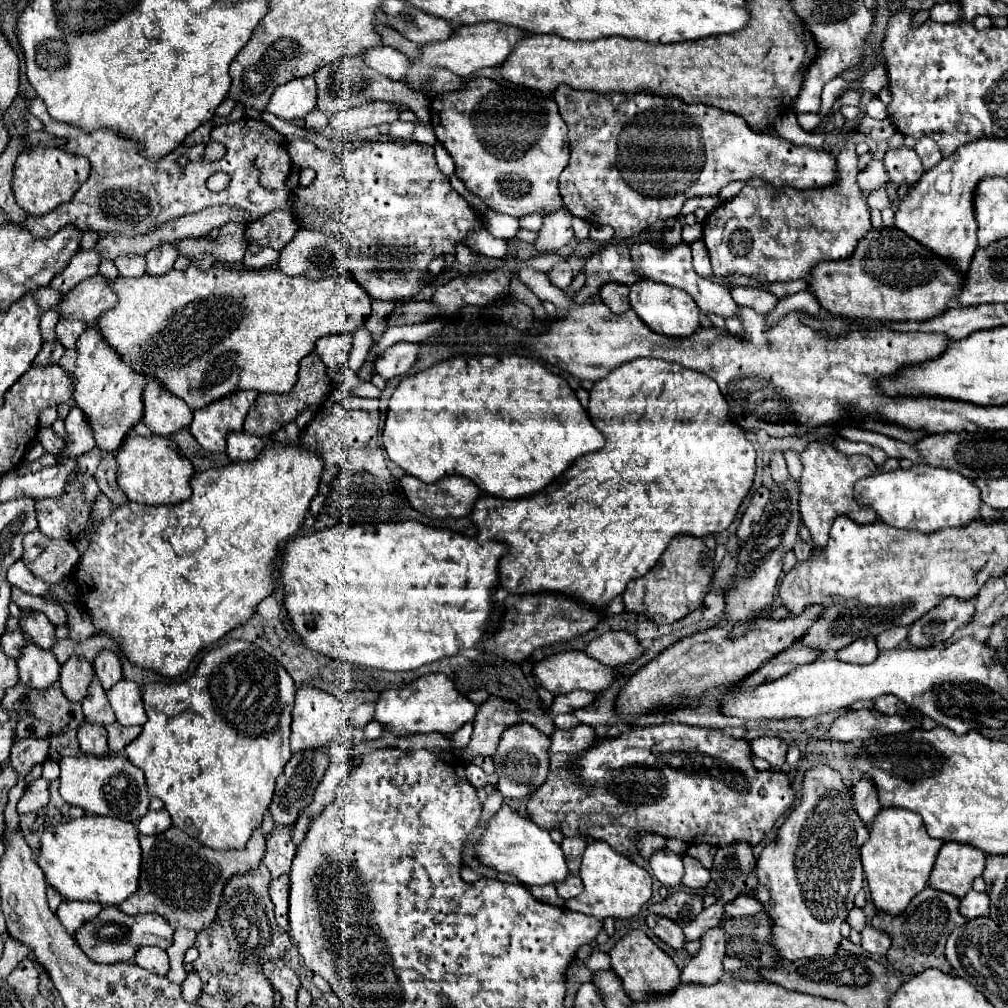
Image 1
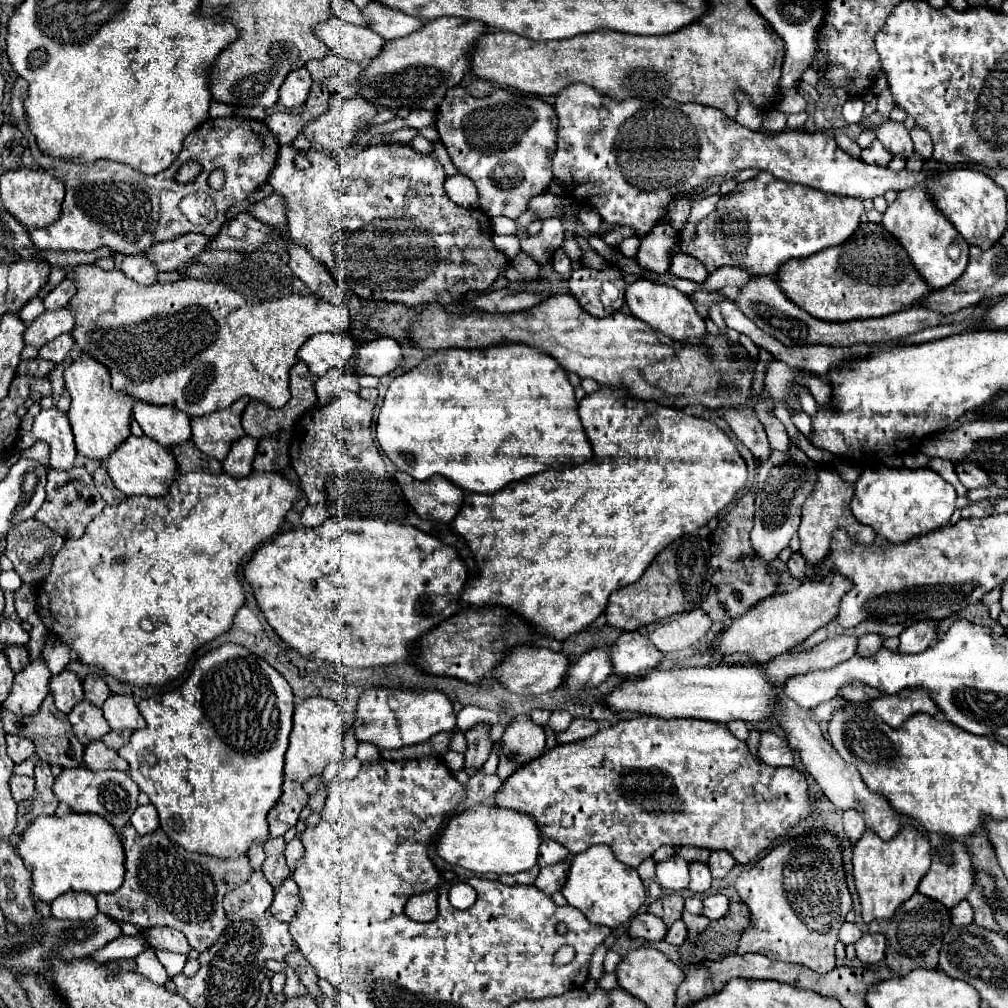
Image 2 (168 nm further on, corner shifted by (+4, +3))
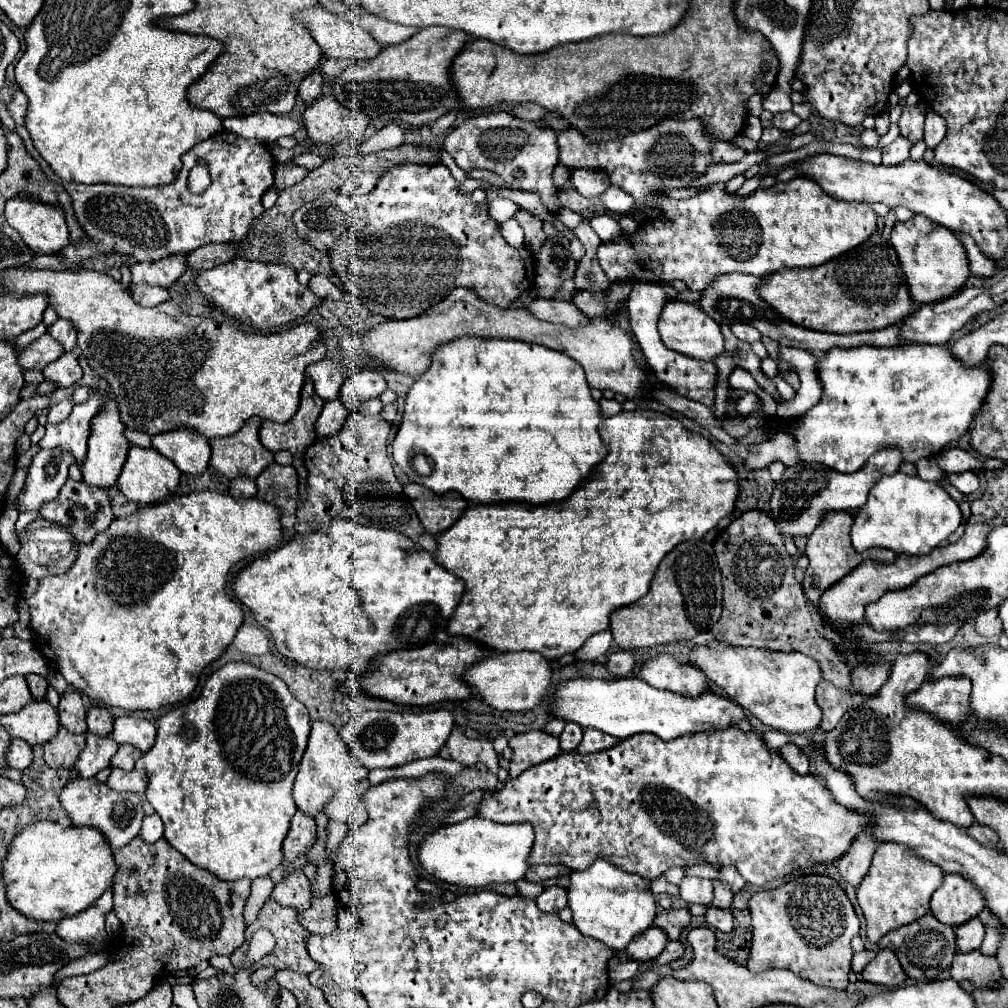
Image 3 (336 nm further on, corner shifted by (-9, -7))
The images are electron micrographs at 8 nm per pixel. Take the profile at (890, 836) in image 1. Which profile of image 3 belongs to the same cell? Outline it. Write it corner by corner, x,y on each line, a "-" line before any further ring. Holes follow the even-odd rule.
881,842
875,850
871,868
857,890
857,902
867,920
869,942
879,942
887,932
921,918
929,910
929,900
941,886
943,876
945,874
941,868
925,860
917,860
917,856
913,856
913,852
909,852
905,846

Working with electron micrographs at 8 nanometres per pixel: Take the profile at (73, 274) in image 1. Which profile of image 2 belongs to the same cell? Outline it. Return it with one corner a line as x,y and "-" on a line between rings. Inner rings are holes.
64,280
62,284
58,284
58,286
44,298
44,308
46,308
46,310
60,310
60,308
64,308
64,306
70,302
72,294
74,294
72,282
66,282
66,280

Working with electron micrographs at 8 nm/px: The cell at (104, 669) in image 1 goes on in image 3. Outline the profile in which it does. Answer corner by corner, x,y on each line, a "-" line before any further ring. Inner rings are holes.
91,706
89,712
87,712
87,726
89,726
89,732
95,732
99,736
111,734
111,730
113,730
113,716
109,714
107,708

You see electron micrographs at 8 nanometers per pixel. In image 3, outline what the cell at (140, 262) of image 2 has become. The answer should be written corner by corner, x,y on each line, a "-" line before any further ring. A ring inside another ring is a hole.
139,284
131,292
133,292
133,298
143,306
155,306
155,304
161,304
169,298
169,292
165,288
149,286
149,284

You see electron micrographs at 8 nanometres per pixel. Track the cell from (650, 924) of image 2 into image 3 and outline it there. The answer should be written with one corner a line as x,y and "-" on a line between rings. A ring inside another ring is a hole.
651,926
645,932
641,932
641,936
635,936
629,942
627,954
631,960
651,962
651,960
655,960
657,954
663,952
667,942
669,942
669,938
665,936
665,932
661,932
661,928
657,928
657,926

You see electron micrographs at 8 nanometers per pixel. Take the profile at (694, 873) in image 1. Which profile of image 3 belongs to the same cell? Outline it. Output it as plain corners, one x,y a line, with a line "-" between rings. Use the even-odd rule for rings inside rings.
713,880
713,886
715,886
715,890
713,890
715,892
713,906
717,906
717,908
729,908
731,898
733,898
731,888
725,882
721,882
721,880

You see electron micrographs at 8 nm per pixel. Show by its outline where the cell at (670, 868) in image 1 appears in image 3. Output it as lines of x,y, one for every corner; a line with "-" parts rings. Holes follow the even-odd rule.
685,876
679,886
679,896
689,904
707,906
713,900
713,882
695,876

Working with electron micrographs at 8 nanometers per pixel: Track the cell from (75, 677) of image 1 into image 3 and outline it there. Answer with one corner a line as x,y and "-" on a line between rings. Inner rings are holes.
67,690
59,702
59,722
73,734
87,732
85,724
87,708
83,704
83,696
77,690

